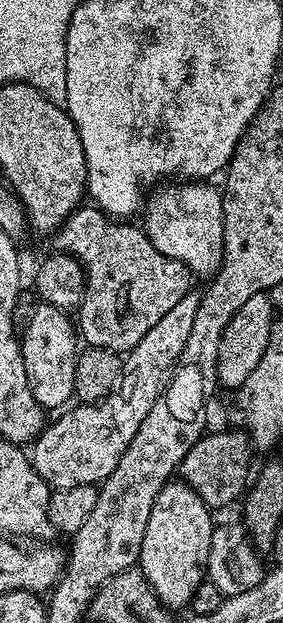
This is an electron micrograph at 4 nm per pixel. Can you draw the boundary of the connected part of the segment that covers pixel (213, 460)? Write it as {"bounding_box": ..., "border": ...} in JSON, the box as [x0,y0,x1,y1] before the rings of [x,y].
{"bounding_box":[177,430,253,510],"border":[[[219,430],[216,434],[211,433],[204,433],[199,442],[193,444],[193,448],[189,448],[185,460],[181,460],[177,474],[193,490],[198,501],[201,500],[205,505],[219,510],[230,502],[238,503],[242,499],[253,470],[253,465],[251,466],[253,446],[248,435],[243,435],[239,430]]]}

